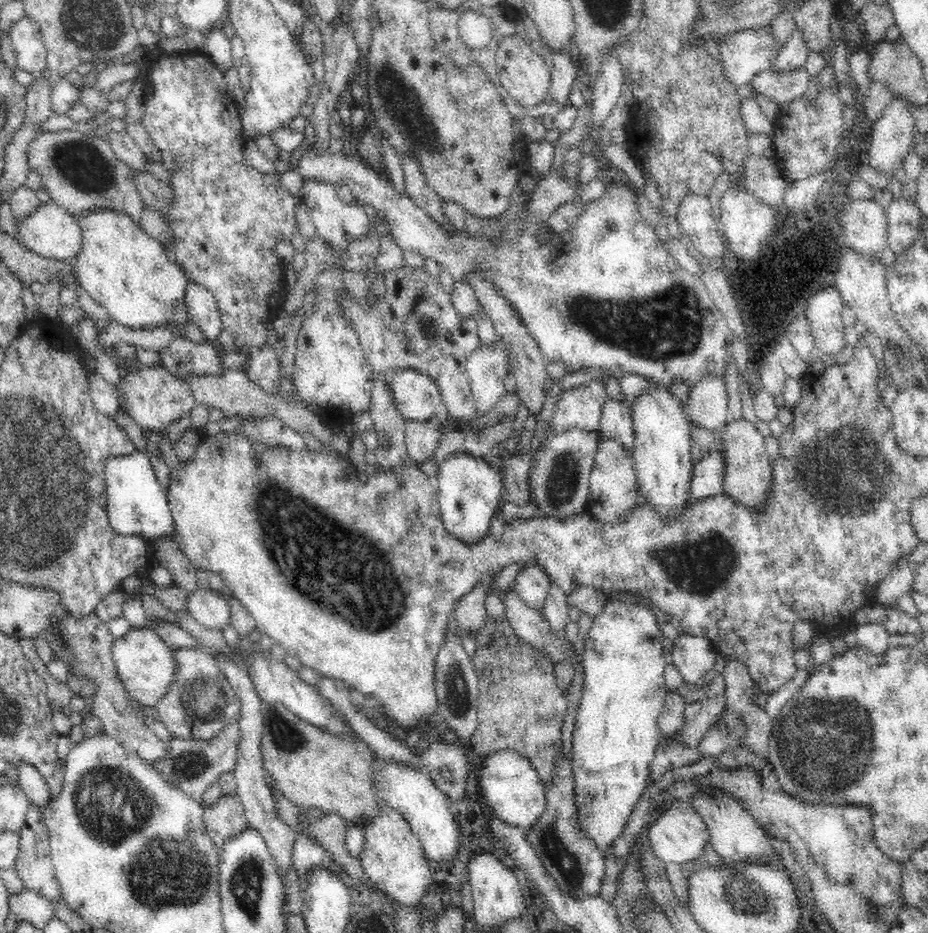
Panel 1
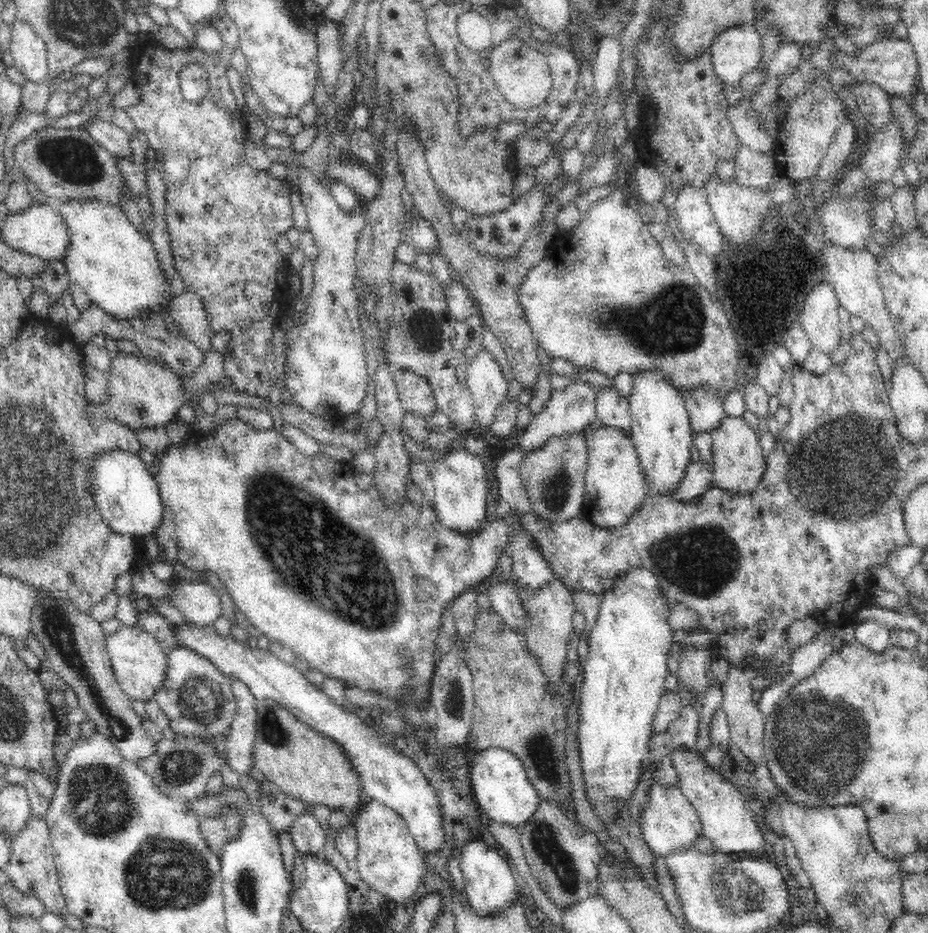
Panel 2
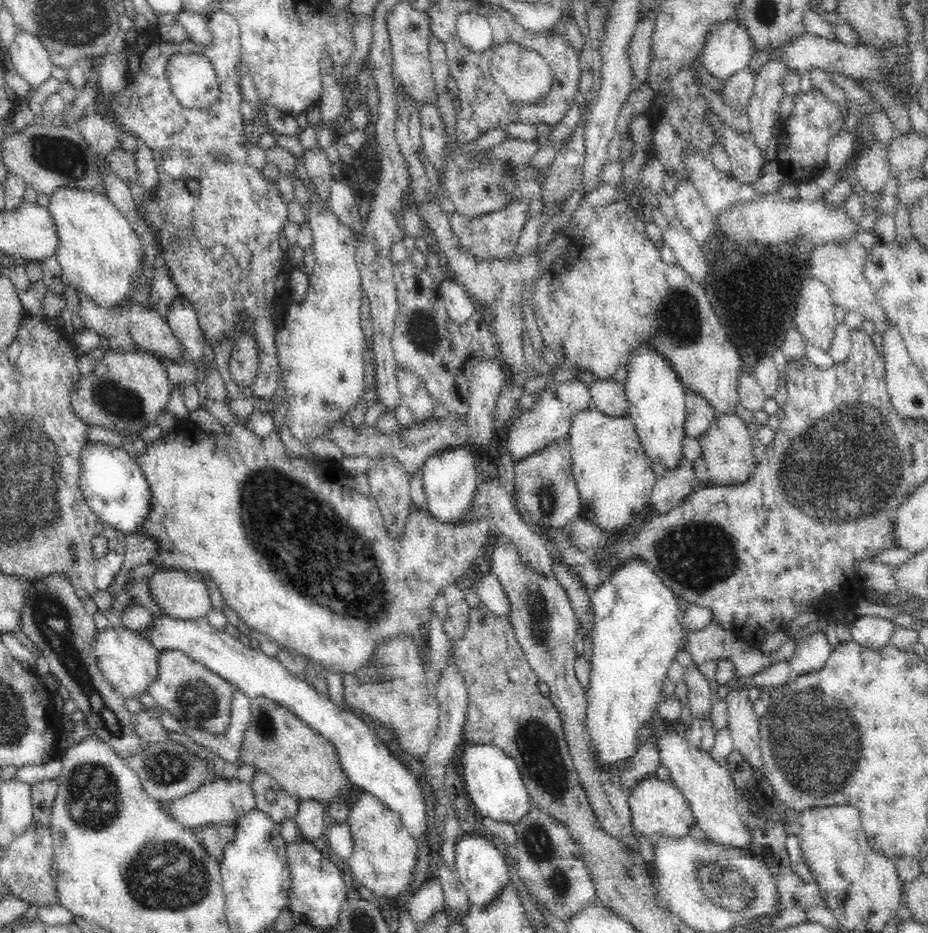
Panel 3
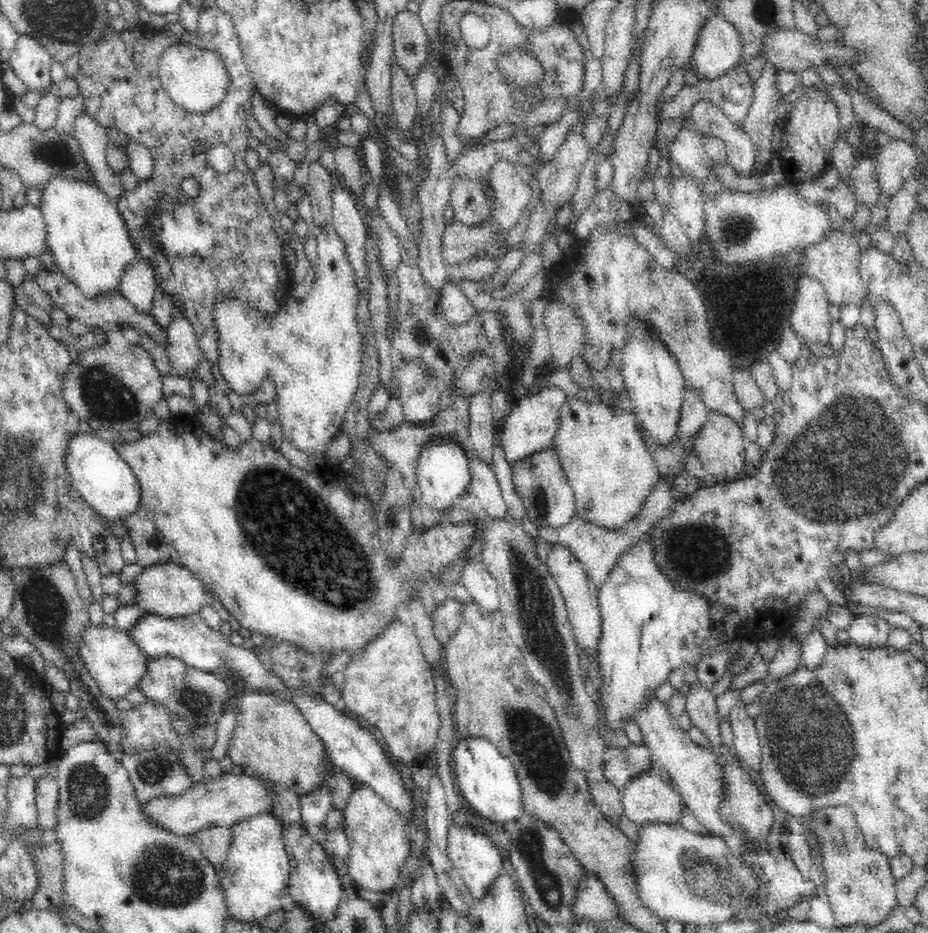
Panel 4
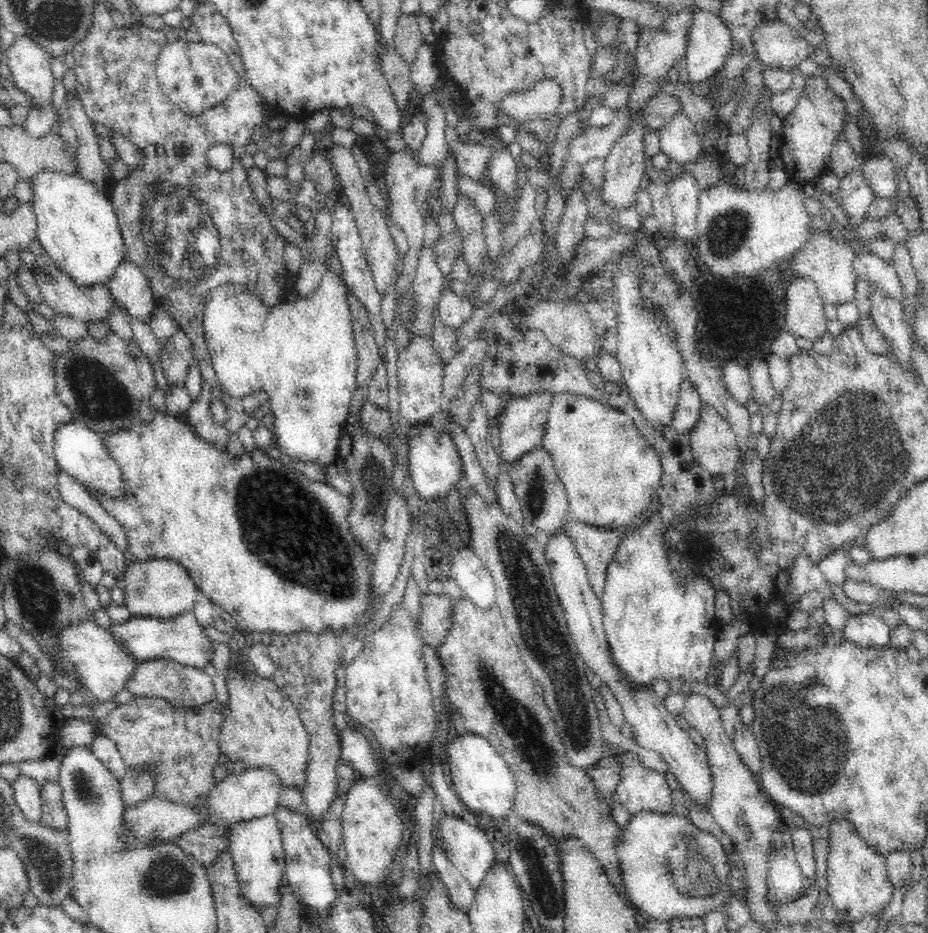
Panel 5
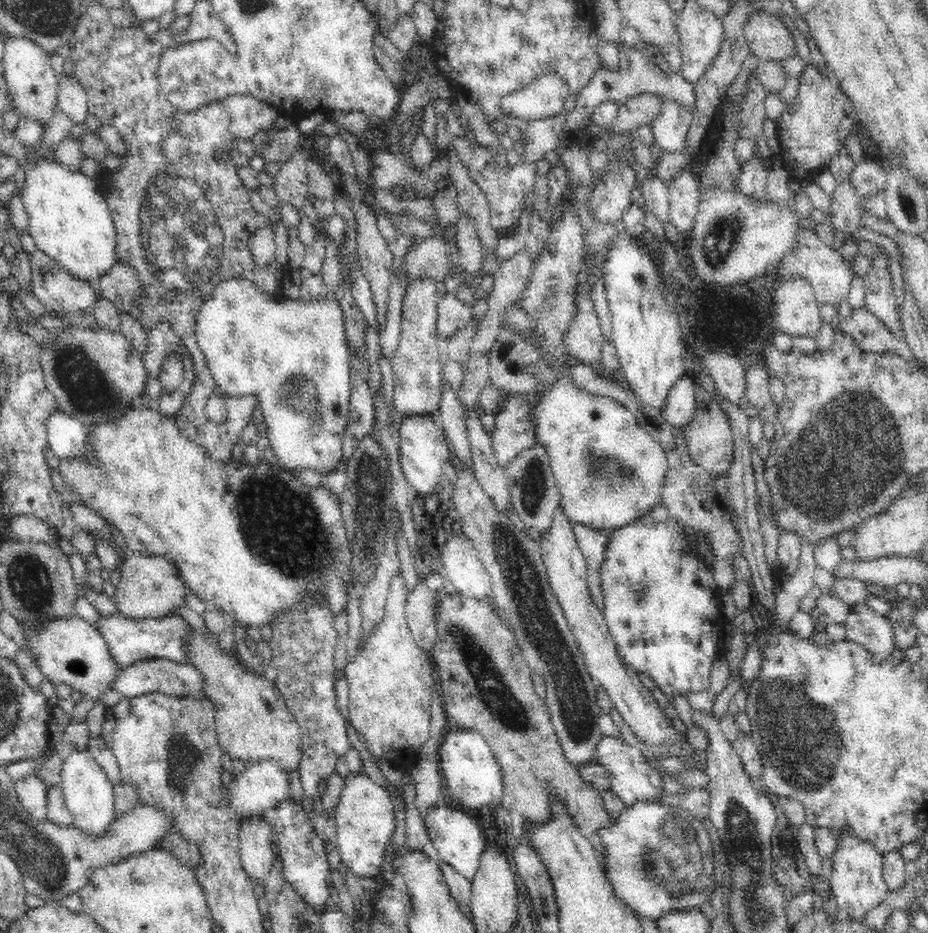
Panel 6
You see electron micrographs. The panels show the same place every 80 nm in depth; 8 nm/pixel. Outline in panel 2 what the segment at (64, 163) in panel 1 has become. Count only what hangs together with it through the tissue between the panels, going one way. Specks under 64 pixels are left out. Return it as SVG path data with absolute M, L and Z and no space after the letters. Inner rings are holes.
M48 127L28 136L16 148L16 163L24 169L26 180L33 181L39 191L52 202L98 203L125 210L127 197L137 201L130 191L126 177L118 167L117 157L90 136L88 130Z

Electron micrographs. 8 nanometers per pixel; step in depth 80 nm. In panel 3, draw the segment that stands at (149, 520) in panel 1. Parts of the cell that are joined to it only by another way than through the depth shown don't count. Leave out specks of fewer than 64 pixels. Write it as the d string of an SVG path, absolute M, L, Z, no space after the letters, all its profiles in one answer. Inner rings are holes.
M88 442L80 454L80 466L81 493L96 516L124 534L140 532L152 512L152 490L136 457L124 447Z

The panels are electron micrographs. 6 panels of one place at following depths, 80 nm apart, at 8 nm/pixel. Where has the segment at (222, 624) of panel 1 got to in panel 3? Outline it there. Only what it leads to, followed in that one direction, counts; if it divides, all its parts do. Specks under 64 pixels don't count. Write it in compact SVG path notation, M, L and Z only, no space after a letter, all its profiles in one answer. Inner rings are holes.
M160 569L150 576L148 590L165 614L182 620L208 617L214 608L204 580L180 569Z

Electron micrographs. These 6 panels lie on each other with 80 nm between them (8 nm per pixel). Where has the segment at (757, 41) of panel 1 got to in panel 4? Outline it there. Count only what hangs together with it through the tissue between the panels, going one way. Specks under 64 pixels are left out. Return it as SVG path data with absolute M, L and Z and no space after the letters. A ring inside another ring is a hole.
M720 14L710 16L698 36L691 64L697 78L714 80L737 67L744 58L742 34Z

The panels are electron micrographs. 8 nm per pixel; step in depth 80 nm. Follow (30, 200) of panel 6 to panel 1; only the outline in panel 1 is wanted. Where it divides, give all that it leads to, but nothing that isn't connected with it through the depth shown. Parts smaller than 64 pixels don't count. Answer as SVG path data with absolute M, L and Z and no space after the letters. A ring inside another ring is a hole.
M100 211L76 217L85 234L85 244L76 262L75 272L82 288L101 306L108 310L110 321L118 322L134 330L150 330L159 327L172 328L172 339L183 339L190 326L190 313L186 305L186 286L189 275L168 253L161 241L150 237L140 225L136 225L126 214Z

